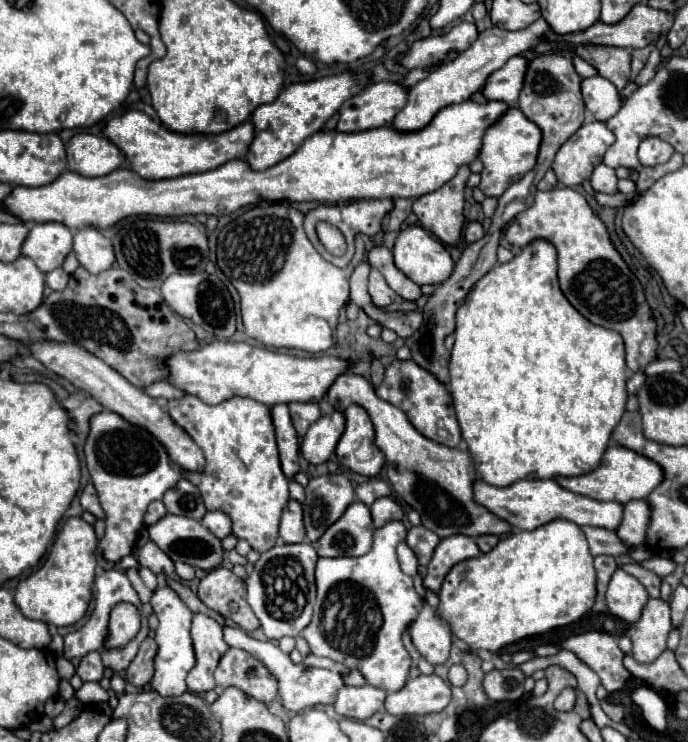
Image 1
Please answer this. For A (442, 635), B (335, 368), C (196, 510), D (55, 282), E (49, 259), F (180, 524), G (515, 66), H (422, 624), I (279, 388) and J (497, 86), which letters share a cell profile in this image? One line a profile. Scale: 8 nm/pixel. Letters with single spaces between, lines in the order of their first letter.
A H
B I
C
D
E
F
G J

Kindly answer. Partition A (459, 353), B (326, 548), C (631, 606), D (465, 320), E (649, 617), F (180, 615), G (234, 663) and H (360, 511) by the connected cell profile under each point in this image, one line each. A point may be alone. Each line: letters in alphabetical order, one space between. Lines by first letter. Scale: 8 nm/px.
A D
B H
C
E
F
G

